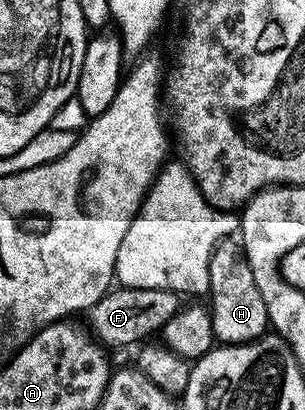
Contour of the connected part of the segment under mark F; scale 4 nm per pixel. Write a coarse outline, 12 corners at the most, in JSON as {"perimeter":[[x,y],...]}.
{"perimeter":[[162,288],[109,289],[87,311],[105,347],[143,343],[181,308]]}

